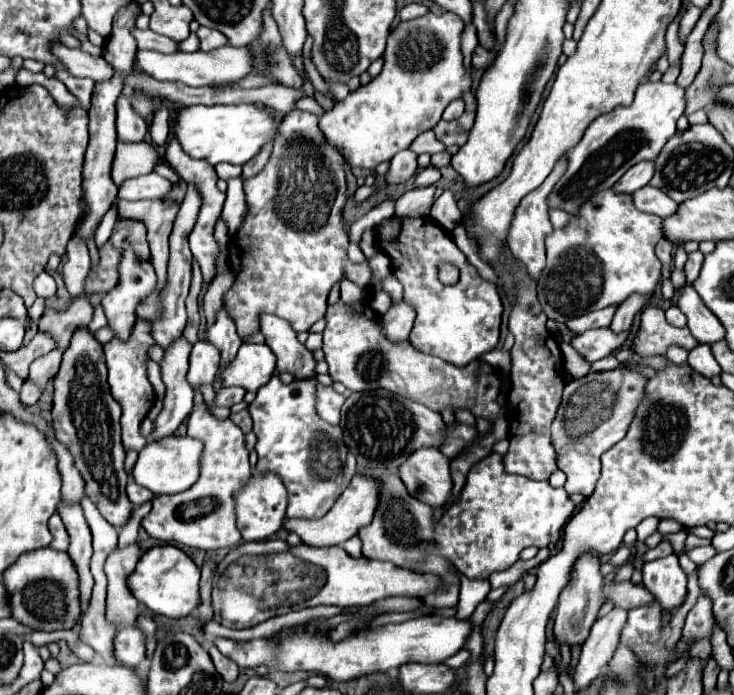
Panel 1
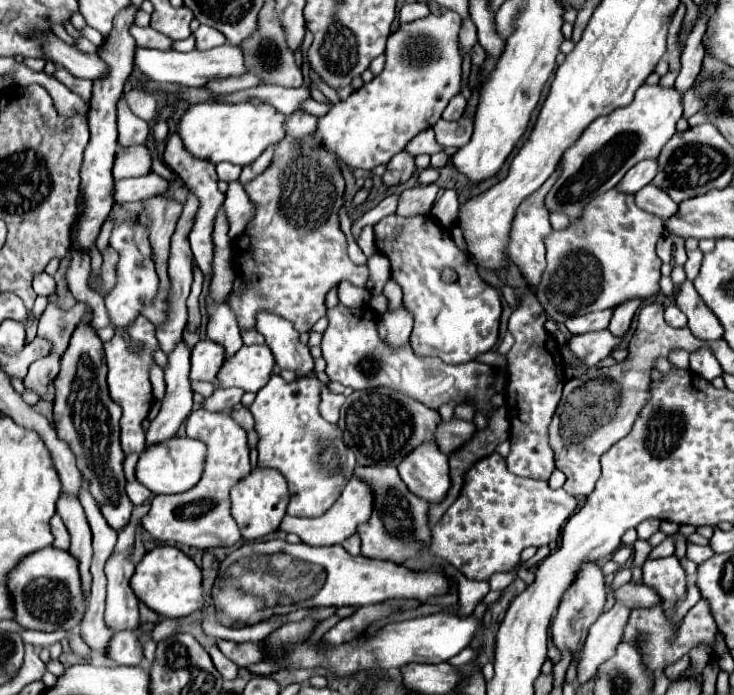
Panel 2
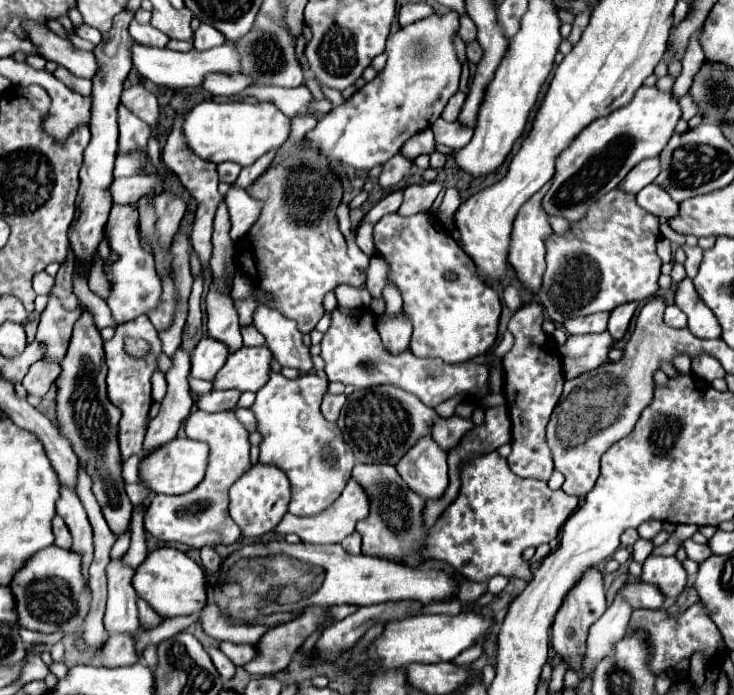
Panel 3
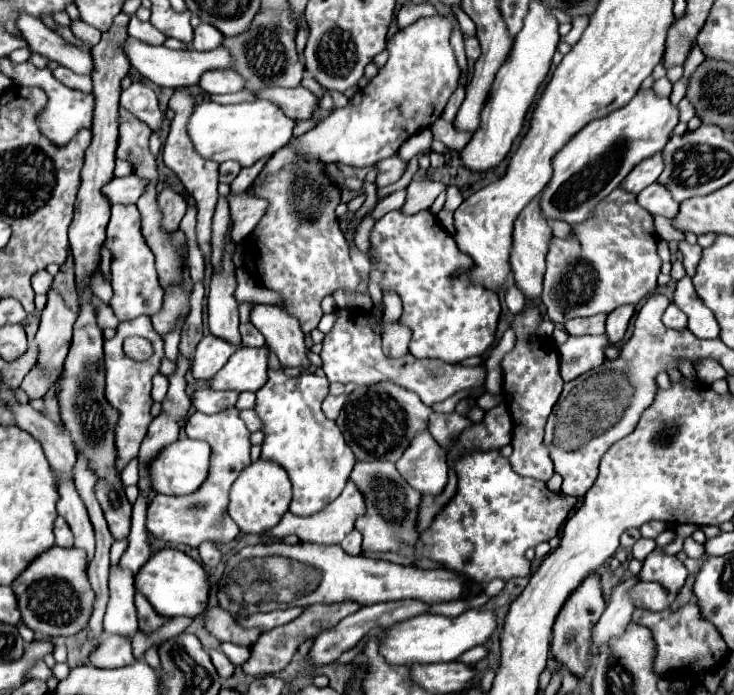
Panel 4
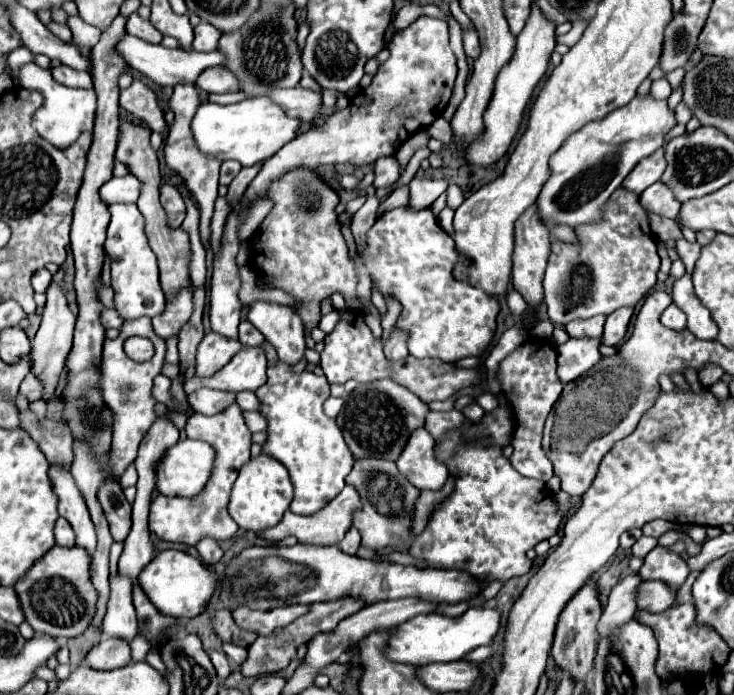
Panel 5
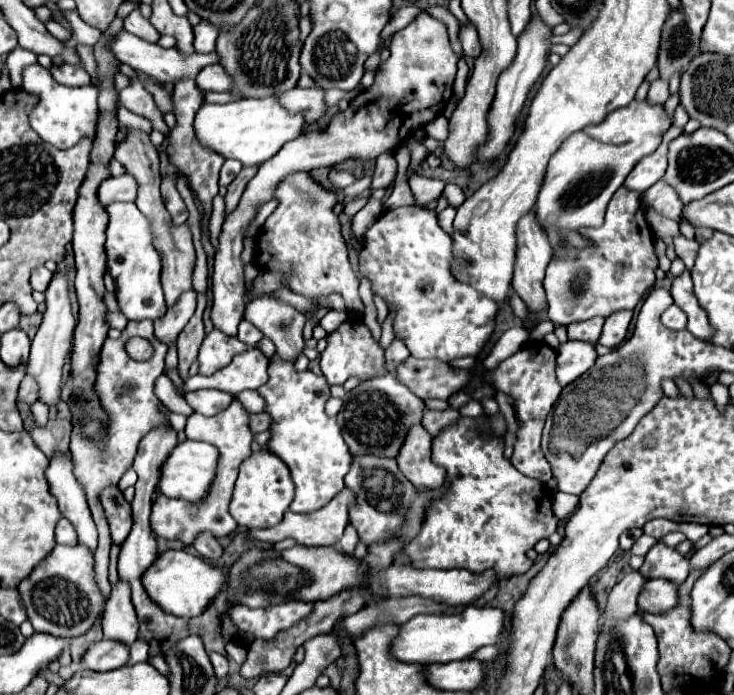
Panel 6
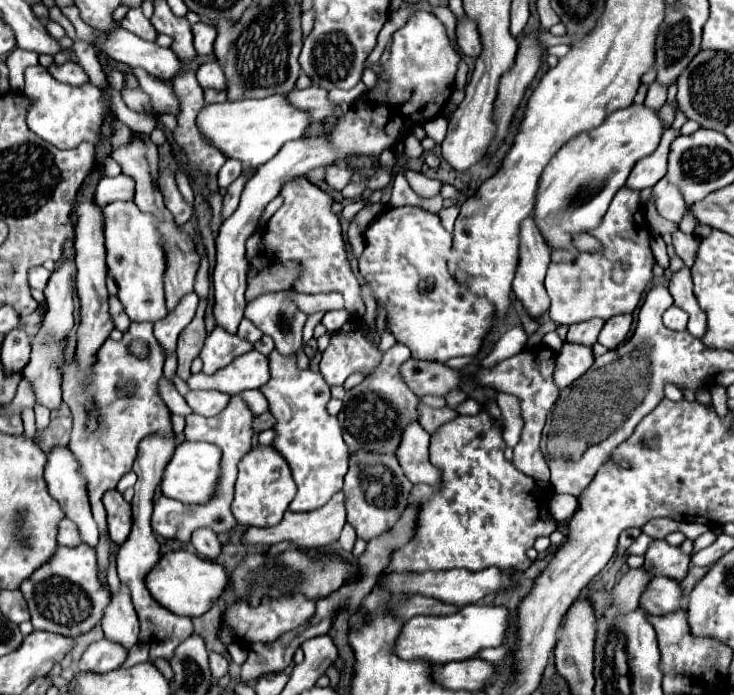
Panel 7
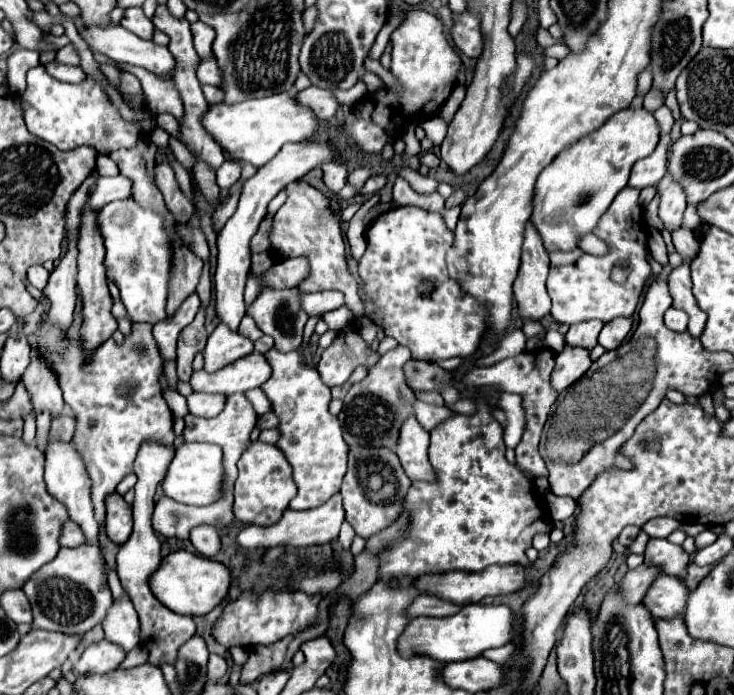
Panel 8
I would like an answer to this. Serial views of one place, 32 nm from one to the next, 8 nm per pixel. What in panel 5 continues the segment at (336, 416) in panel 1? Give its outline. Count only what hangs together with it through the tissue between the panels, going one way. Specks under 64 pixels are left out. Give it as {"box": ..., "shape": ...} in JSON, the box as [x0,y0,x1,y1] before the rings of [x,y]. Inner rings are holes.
{"box":[324,396,344,418],"shape":[[[330,396],[330,398],[324,402],[324,412],[326,412],[328,418],[336,418],[342,406],[344,406],[344,398],[334,398],[334,396]]]}

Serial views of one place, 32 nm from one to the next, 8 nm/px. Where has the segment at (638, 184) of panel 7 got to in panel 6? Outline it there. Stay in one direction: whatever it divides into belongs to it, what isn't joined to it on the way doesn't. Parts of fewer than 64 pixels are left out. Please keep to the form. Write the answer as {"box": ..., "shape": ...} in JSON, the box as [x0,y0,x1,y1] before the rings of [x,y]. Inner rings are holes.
{"box":[624,126,682,192],"shape":[[[672,126],[666,134],[664,134],[664,140],[662,144],[658,146],[658,150],[654,154],[650,154],[648,158],[642,158],[634,170],[628,174],[624,186],[628,190],[634,190],[634,192],[644,192],[648,190],[652,184],[656,184],[664,172],[666,172],[666,152],[668,152],[668,142],[674,140],[676,136],[682,134],[682,128],[678,126]]]}

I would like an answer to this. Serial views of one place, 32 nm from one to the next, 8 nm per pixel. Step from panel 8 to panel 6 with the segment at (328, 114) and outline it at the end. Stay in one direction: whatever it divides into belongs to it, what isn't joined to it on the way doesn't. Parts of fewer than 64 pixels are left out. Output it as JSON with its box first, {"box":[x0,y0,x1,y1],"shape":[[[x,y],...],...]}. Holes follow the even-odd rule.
{"box":[274,88,326,124],"shape":[[[292,88],[284,92],[274,92],[276,100],[290,112],[302,114],[308,124],[314,124],[320,116],[326,114],[324,90],[322,88]]]}

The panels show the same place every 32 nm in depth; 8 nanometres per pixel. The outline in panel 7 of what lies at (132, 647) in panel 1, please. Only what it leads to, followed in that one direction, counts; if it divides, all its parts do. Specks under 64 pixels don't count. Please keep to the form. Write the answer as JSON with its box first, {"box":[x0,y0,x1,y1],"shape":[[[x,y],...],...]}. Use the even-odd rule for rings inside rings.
{"box":[78,640,128,672],"shape":[[[100,640],[88,646],[88,650],[82,654],[78,662],[78,668],[90,670],[90,672],[110,672],[110,670],[120,668],[126,656],[128,656],[128,650],[124,650],[122,644]]]}

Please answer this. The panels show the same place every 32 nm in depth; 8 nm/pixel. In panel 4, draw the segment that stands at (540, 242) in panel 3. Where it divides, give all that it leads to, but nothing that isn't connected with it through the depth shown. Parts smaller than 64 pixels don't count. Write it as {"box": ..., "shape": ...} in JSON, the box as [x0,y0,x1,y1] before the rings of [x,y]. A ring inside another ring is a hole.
{"box":[510,194,552,300],"shape":[[[538,194],[530,204],[524,206],[520,216],[514,222],[514,236],[512,236],[512,252],[510,252],[510,264],[514,272],[514,280],[518,288],[532,300],[536,300],[542,292],[542,276],[546,270],[546,252],[548,252],[548,240],[552,238],[552,228],[548,226],[548,220],[544,212],[540,212],[540,196]]]}

